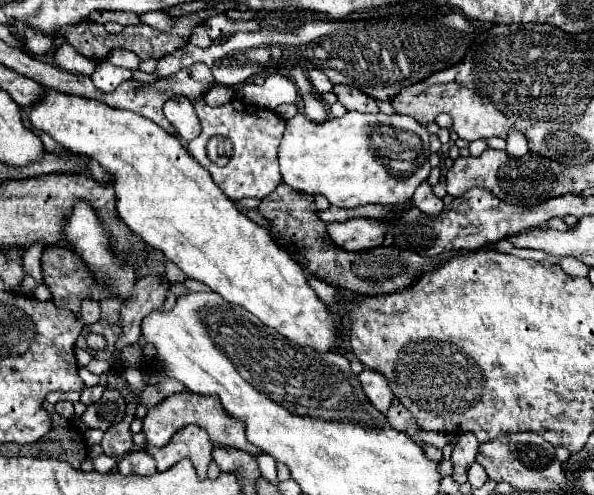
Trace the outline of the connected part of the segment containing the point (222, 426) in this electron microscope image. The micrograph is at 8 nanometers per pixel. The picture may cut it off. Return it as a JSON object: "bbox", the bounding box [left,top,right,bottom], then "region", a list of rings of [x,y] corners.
{"bbox":[142,392,262,456],"region":[[[182,392],[182,394],[172,394],[170,398],[162,400],[158,406],[150,408],[146,418],[144,418],[144,428],[142,432],[146,434],[146,440],[150,446],[166,446],[174,432],[178,432],[180,428],[188,426],[188,424],[194,424],[194,426],[200,426],[208,432],[210,436],[210,442],[214,446],[224,446],[224,448],[236,448],[236,450],[242,450],[242,452],[248,452],[250,456],[258,456],[262,454],[260,448],[252,446],[248,440],[246,440],[246,434],[244,434],[244,424],[242,420],[230,416],[224,408],[222,408],[222,402],[216,398],[216,396],[202,396],[202,394],[192,394],[192,392]]]}

